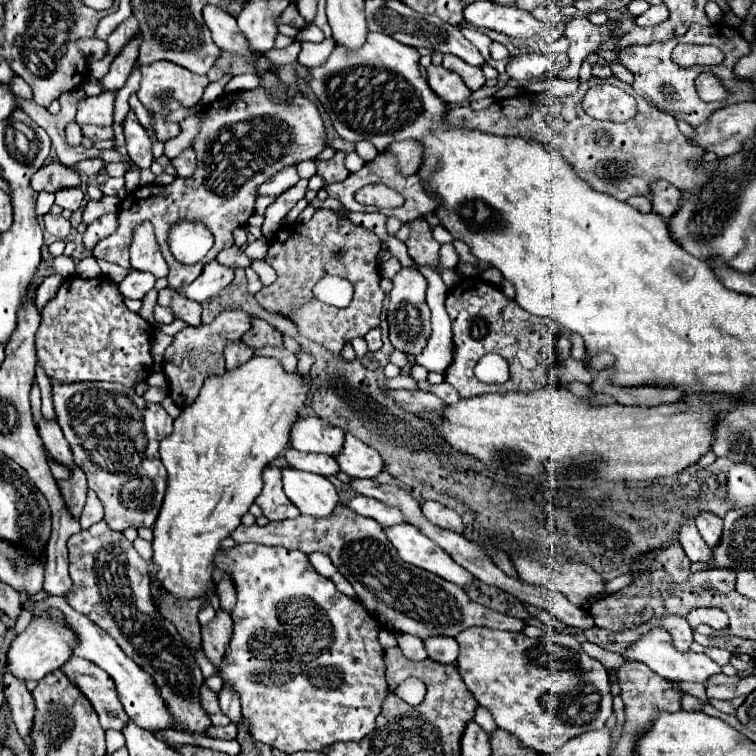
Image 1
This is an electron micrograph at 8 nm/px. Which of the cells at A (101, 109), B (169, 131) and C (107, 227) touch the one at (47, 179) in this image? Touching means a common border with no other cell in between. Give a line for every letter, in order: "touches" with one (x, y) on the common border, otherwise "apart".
A: apart
B: apart
C: apart

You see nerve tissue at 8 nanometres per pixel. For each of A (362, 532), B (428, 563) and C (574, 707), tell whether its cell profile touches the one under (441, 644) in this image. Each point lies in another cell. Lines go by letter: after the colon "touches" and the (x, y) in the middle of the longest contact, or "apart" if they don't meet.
A: touches (440, 635)
B: apart
C: touches (457, 649)

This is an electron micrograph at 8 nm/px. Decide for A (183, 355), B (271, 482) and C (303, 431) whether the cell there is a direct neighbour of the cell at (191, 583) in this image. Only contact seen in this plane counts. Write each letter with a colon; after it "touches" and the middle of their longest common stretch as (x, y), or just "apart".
A: touches (202, 387)
B: touches (262, 483)
C: touches (290, 426)

